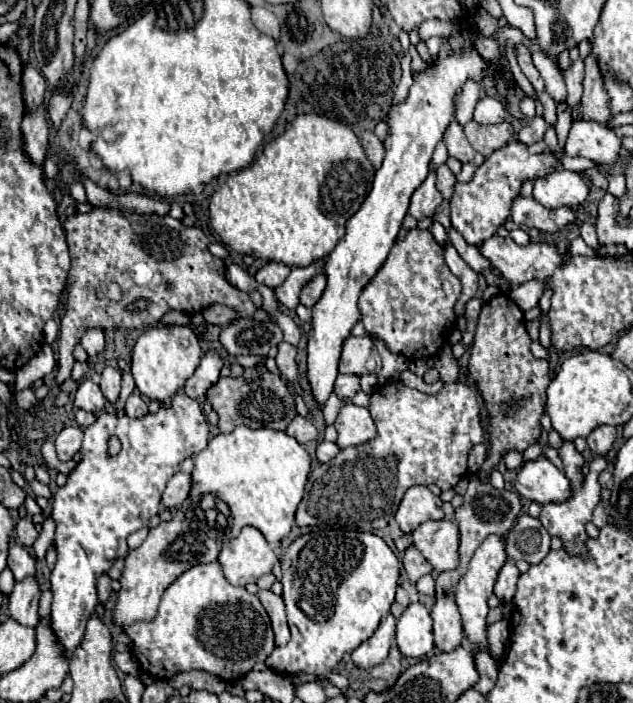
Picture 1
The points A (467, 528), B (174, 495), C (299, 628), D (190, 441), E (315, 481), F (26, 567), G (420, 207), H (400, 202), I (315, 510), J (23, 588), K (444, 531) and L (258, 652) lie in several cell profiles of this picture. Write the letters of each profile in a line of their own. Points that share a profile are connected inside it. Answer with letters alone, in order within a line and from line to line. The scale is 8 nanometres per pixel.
A
B
C
D
E I
F
G
H
J
K
L

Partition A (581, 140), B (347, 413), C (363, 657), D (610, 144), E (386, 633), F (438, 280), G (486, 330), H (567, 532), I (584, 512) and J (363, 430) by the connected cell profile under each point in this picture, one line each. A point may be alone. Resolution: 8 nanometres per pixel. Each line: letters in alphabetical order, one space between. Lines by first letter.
A D
B J
C E
F
G
H I

